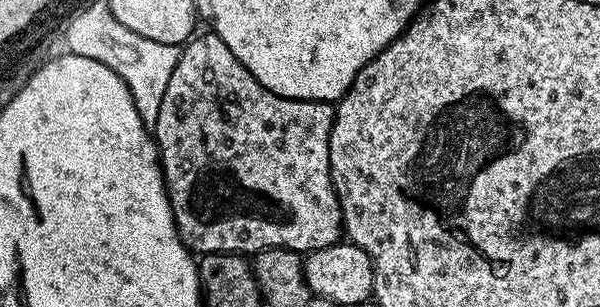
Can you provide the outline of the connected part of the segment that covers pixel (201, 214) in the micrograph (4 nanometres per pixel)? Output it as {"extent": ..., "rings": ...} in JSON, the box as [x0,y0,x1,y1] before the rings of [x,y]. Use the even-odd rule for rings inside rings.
{"extent":[151,32,342,256],"rings":[[[212,32],[200,34],[190,38],[181,46],[179,64],[175,64],[175,73],[172,74],[171,80],[167,84],[167,93],[163,95],[163,104],[159,108],[159,120],[155,120],[155,124],[151,128],[159,151],[161,172],[165,176],[165,190],[169,194],[171,212],[181,242],[197,256],[203,254],[252,256],[258,250],[271,246],[281,246],[285,250],[308,252],[327,248],[342,241],[341,205],[333,190],[333,181],[329,171],[329,141],[333,127],[334,103],[304,102],[298,98],[284,98],[271,92],[263,84],[259,84],[259,80],[255,80],[255,76],[251,76],[251,72],[237,59],[235,52],[231,52],[231,48],[227,48],[227,44],[223,44],[223,40],[218,34]]]}

